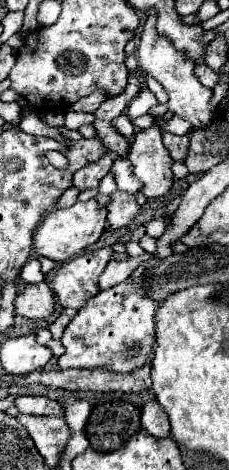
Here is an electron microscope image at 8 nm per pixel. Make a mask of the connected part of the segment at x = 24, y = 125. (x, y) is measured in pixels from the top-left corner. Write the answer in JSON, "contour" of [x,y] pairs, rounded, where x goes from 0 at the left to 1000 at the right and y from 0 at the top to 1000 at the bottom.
{"contour":[[[131,240],[131,245],[114,245],[114,249],[96,249],[96,262],[87,262],[87,274],[105,279],[105,283],[122,283],[122,287],[175,287],[175,291],[227,291],[227,296],[245,296],[253,304],[297,304],[297,296],[262,283],[262,274],[253,270],[218,270],[218,266],[201,266],[166,245],[148,245],[148,240]]]}

